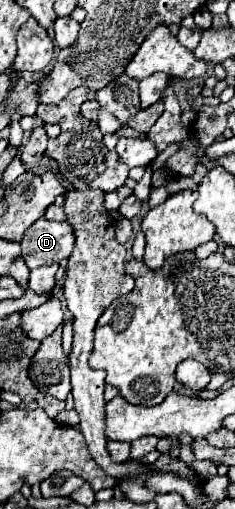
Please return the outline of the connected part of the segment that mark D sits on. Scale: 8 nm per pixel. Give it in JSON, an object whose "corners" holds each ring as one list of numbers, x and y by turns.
{"corners":[[37,219,21,237,23,259,29,269,59,263,67,259,73,249,73,233,67,221]]}

